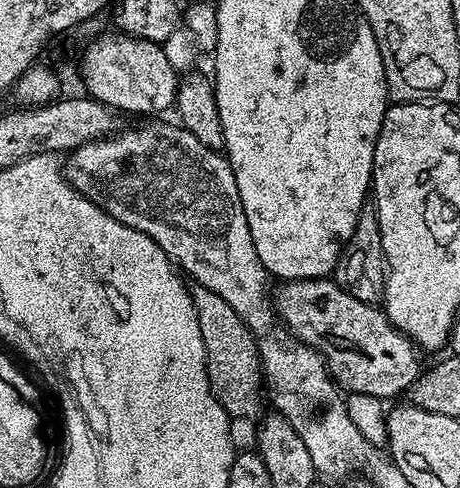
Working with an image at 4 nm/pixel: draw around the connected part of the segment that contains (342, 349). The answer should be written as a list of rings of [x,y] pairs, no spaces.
[[[332,278],[291,280],[282,283],[280,287],[277,300],[275,292],[275,311],[280,323],[284,327],[285,324],[289,327],[288,335],[297,343],[314,348],[319,355],[325,357],[325,367],[328,368],[329,375],[346,393],[374,395],[381,401],[389,402],[392,396],[397,396],[400,392],[401,395],[408,393],[414,382],[422,375],[423,365],[417,361],[418,349],[413,341],[406,338],[385,317],[380,307],[351,298],[351,294],[347,294],[347,290],[340,288],[337,281]]]

